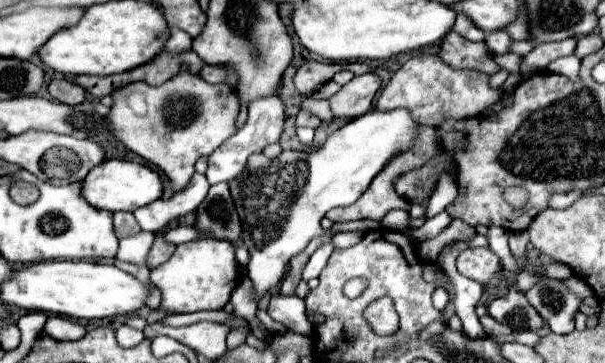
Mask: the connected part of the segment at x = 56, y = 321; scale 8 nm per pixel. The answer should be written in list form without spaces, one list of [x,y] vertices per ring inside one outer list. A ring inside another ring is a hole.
[[[49,316],[45,324],[45,334],[55,340],[79,340],[85,336],[85,328],[63,316]]]

